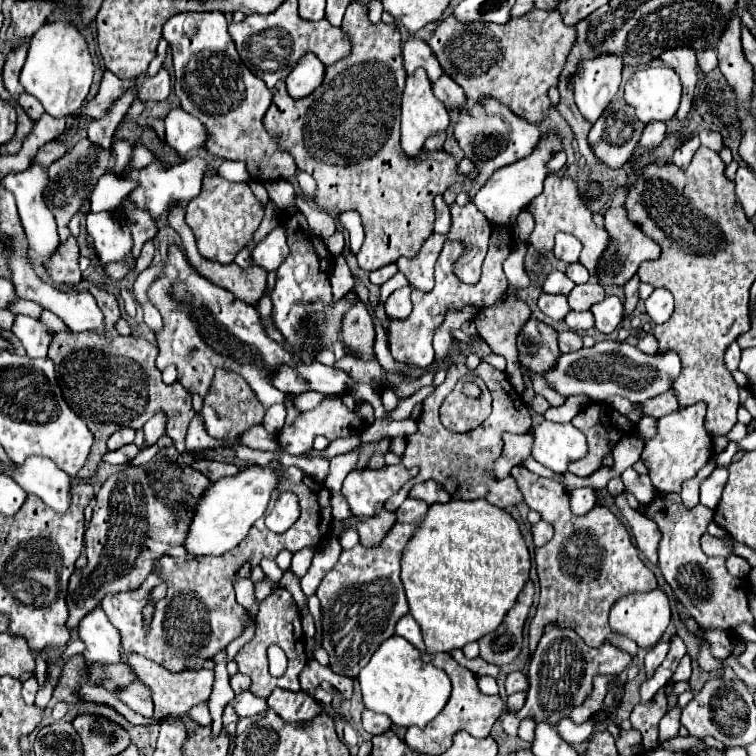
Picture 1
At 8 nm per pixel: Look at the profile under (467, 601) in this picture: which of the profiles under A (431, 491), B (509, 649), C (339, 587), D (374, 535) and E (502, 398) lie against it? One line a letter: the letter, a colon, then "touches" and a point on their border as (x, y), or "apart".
A: touches (440, 502)
B: touches (507, 613)
C: touches (402, 558)
D: apart
E: touches (479, 499)

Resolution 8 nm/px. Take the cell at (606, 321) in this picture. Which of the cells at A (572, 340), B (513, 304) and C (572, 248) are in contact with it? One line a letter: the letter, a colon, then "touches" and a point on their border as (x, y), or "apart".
A: apart
B: apart
C: apart

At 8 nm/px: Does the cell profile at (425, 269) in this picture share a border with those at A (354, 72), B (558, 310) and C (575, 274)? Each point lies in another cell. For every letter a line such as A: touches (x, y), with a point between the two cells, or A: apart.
A: touches (408, 256)
B: apart
C: apart

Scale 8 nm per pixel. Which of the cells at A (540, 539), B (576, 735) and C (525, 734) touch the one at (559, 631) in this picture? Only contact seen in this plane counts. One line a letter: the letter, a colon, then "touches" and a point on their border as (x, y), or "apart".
A: apart
B: touches (561, 719)
C: touches (525, 719)

